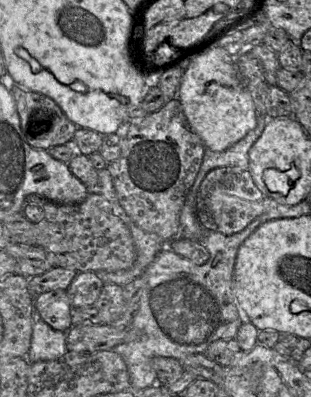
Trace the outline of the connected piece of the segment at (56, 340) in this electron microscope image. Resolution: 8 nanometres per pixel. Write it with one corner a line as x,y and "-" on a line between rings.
33,309
32,336
27,359
30,363
58,358
67,352
66,332
49,326

